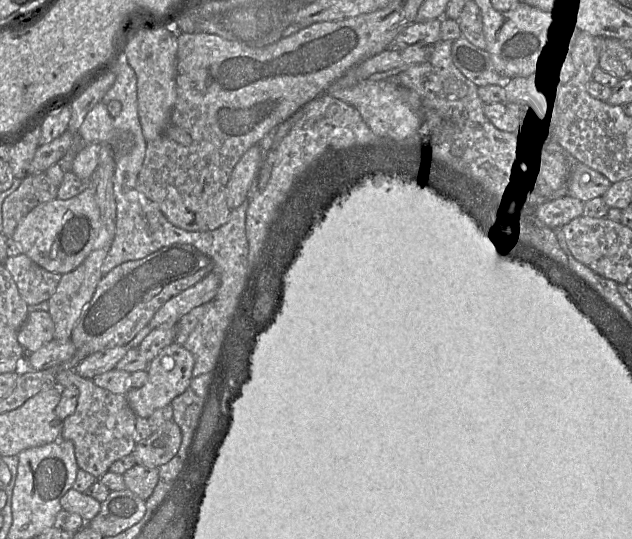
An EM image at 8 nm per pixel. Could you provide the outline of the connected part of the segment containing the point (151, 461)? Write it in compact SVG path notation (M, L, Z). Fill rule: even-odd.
M170 420L162 424L147 439L137 442L131 454L138 465L159 467L176 455L181 441L180 427Z

